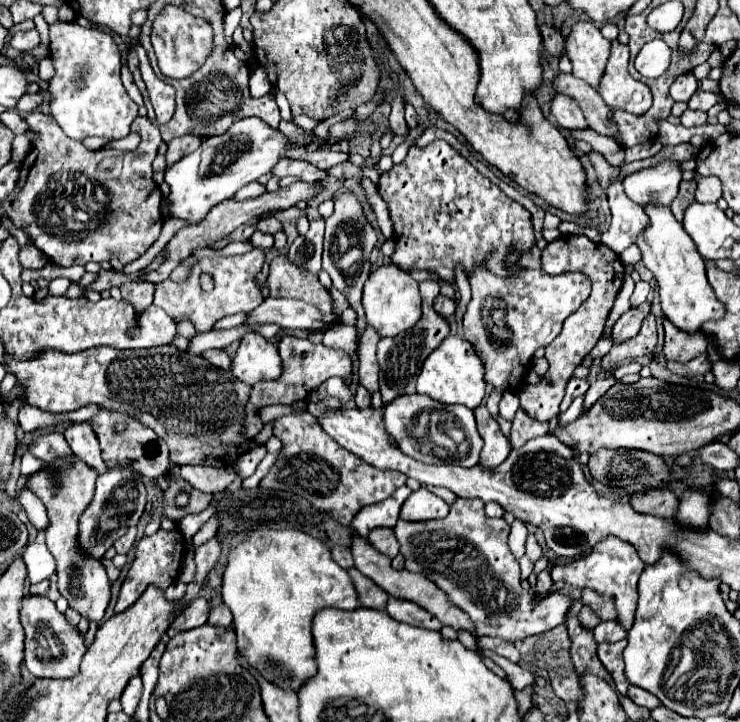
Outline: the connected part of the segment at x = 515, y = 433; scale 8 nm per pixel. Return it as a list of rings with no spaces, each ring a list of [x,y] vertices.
[[[518,409],[516,417],[512,421],[512,437],[510,437],[510,443],[512,443],[514,449],[520,449],[526,441],[530,441],[534,437],[540,437],[540,435],[546,435],[546,433],[548,433],[548,423],[534,421],[522,409]]]

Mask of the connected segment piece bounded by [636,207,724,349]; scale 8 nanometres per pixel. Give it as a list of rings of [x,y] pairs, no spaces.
[[[648,207],[646,213],[650,217],[650,227],[646,227],[644,233],[636,239],[636,245],[642,251],[642,263],[654,273],[658,281],[662,311],[666,319],[684,333],[700,333],[706,337],[708,349],[716,349],[716,341],[708,331],[704,331],[702,325],[724,317],[724,305],[716,299],[712,287],[708,285],[704,259],[696,251],[694,241],[682,229],[682,223],[672,217],[668,207]]]

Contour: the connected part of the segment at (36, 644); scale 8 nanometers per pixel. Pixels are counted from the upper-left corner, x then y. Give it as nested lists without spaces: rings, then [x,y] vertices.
[[[26,595],[22,599],[20,621],[26,631],[26,657],[24,663],[28,671],[36,677],[50,679],[68,679],[78,673],[78,665],[82,655],[86,653],[86,635],[80,633],[76,625],[72,625],[64,613],[60,613],[48,597]]]

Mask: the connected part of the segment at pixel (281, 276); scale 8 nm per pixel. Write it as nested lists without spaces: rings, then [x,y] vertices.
[[[276,257],[270,263],[270,275],[266,281],[270,297],[292,297],[306,301],[320,309],[320,313],[332,313],[332,297],[320,285],[318,277],[312,277],[294,267],[286,257]]]

